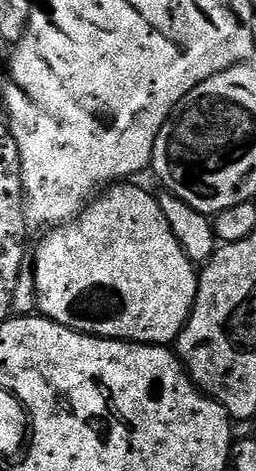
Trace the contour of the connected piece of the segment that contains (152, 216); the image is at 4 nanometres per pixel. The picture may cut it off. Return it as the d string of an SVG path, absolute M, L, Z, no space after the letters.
M116 183L104 188L95 200L73 221L68 221L52 228L51 233L39 245L35 253L35 303L38 312L48 317L53 323L61 323L75 333L87 333L90 337L106 337L108 341L130 341L137 345L170 346L178 338L179 333L187 325L189 315L195 306L199 290L199 273L192 261L187 258L181 243L177 243L177 235L173 235L173 227L169 227L169 219L165 219L165 211L161 211L158 196L153 192L146 193L139 183Z

